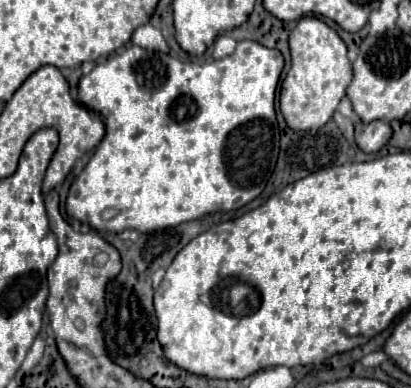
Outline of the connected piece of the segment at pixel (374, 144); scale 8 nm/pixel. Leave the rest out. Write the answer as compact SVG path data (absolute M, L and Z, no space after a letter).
M356 121L356 143L364 153L380 151L392 137L392 127L388 121L372 121L364 125Z

